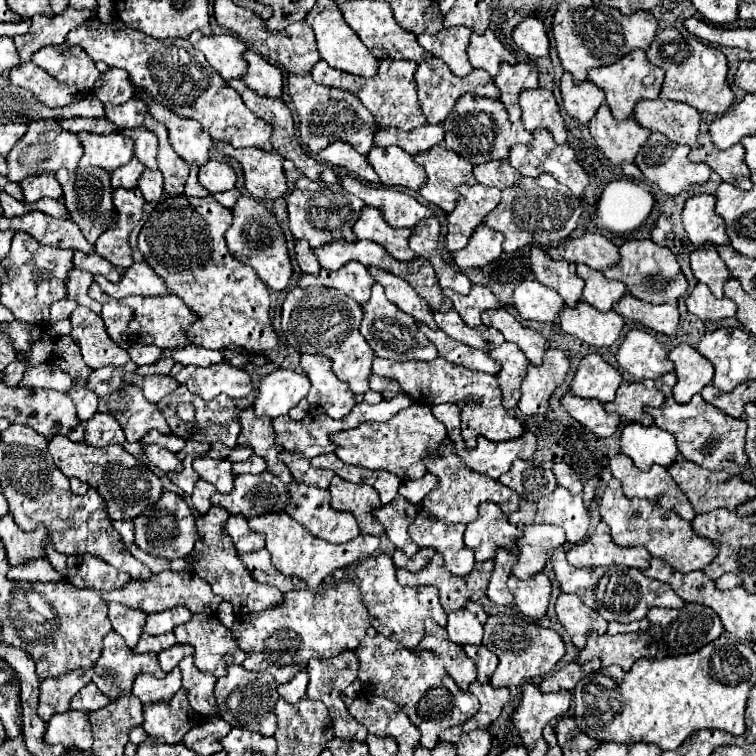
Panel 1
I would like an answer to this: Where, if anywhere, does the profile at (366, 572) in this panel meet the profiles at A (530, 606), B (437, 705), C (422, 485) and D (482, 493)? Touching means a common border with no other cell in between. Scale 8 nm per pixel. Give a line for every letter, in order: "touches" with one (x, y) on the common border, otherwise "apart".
A: apart
B: touches (396, 640)
C: apart
D: apart

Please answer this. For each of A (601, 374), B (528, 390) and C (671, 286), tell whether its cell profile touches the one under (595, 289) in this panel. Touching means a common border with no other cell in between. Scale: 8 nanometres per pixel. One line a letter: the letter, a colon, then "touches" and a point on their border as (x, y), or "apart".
A: apart
B: apart
C: touches (616, 279)

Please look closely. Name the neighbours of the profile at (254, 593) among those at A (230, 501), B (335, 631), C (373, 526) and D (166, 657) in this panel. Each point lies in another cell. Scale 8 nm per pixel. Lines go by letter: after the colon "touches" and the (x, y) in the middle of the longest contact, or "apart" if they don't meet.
A: touches (222, 507)
B: touches (264, 609)
C: apart
D: apart

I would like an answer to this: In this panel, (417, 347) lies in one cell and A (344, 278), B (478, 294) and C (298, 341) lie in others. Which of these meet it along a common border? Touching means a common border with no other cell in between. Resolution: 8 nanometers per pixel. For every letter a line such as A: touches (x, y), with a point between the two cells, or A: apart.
A: touches (370, 293)
B: apart
C: touches (362, 335)

